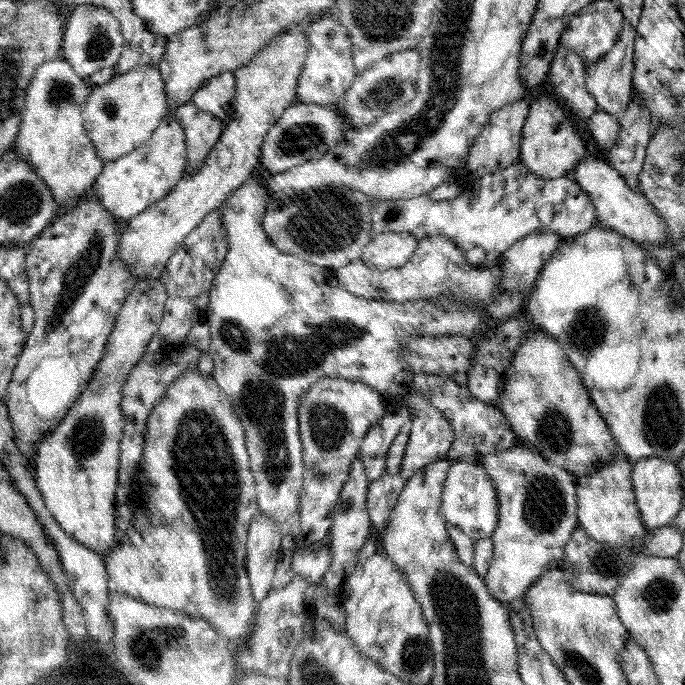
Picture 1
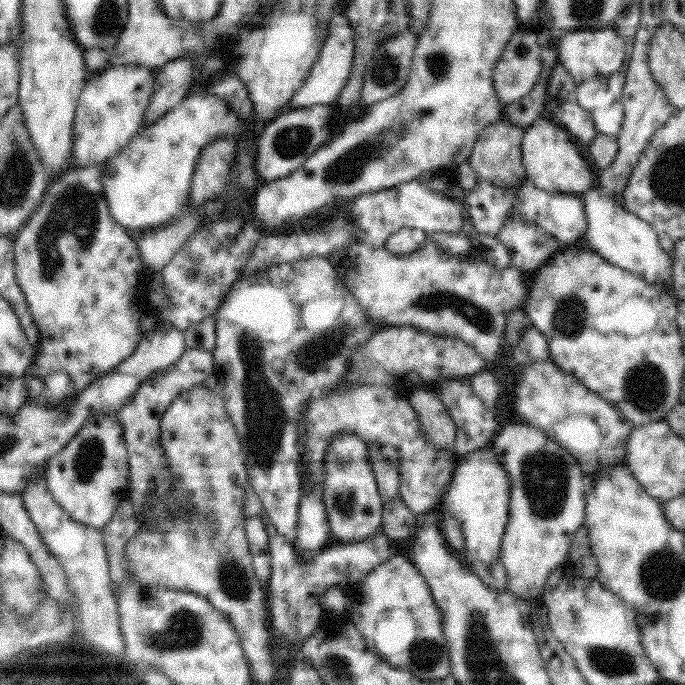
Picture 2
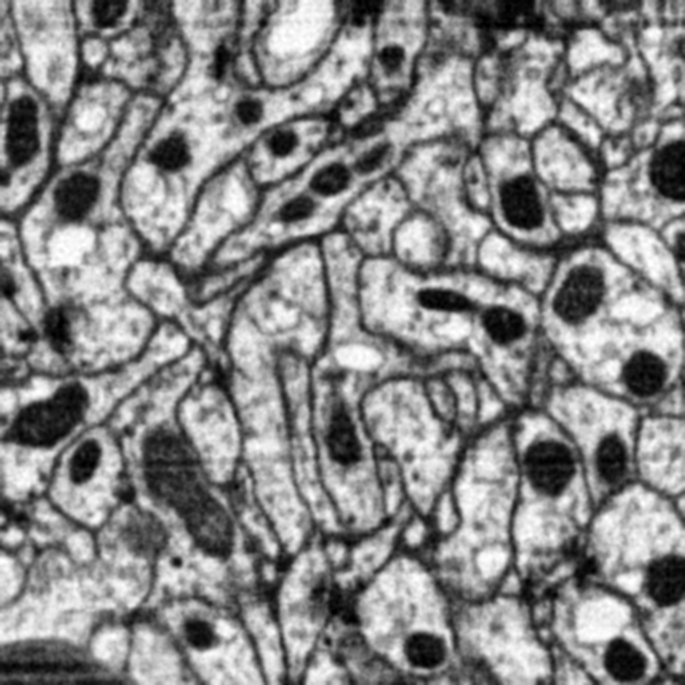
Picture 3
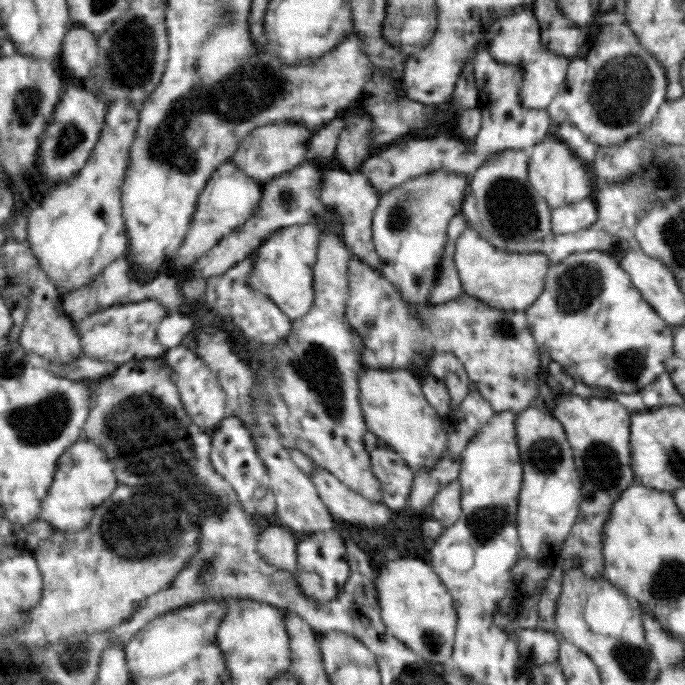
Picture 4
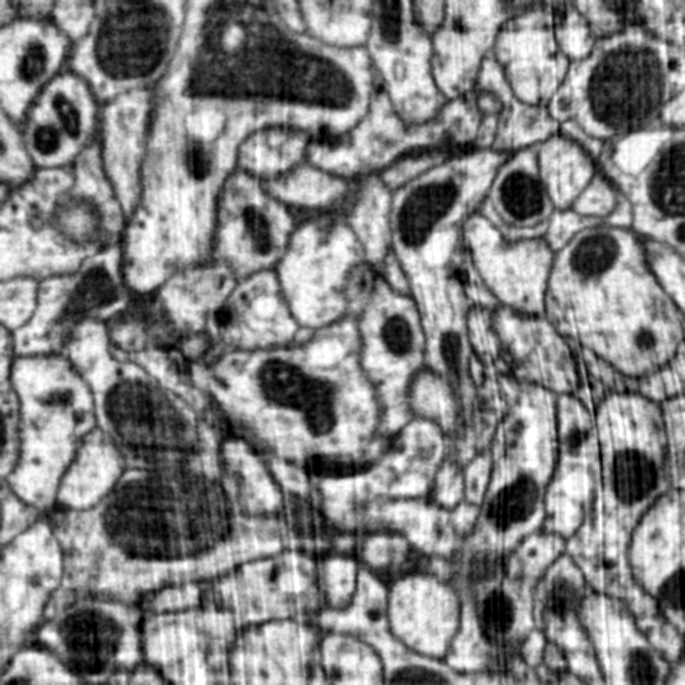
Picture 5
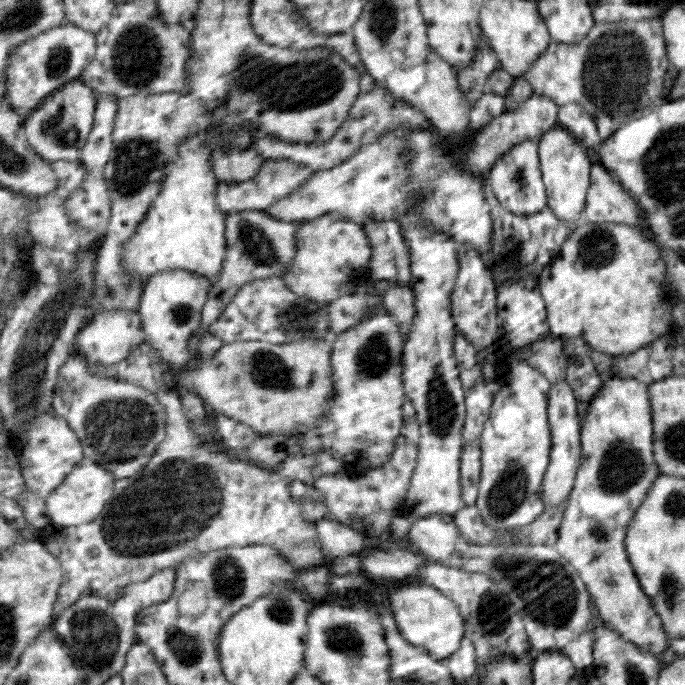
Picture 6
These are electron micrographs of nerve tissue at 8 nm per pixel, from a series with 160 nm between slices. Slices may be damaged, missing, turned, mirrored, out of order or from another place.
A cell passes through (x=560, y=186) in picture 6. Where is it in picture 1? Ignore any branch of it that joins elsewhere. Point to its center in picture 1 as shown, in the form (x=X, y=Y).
(x=550, y=147)

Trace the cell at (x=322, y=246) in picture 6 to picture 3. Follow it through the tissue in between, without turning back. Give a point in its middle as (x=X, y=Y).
(x=289, y=307)

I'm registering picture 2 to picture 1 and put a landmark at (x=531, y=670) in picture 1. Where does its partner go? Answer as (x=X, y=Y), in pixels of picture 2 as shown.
(x=540, y=667)

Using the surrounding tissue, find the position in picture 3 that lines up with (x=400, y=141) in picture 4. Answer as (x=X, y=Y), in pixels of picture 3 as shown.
(x=406, y=135)

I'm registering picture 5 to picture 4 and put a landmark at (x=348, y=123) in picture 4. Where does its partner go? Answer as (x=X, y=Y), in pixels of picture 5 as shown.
(x=366, y=124)

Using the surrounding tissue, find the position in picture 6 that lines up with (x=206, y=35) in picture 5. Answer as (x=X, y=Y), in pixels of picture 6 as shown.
(x=198, y=61)

